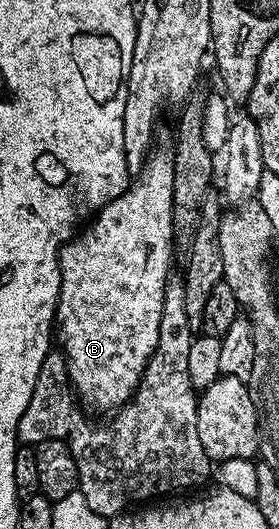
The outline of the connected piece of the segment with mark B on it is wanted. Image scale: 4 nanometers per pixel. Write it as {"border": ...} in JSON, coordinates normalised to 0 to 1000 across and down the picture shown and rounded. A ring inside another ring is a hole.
{"border":[[[520,301],[516,310],[530,316],[530,331],[516,331],[516,346],[477,344],[455,357],[434,359],[409,380],[394,380],[369,395],[344,401],[326,420],[215,469],[215,558],[201,563],[194,611],[208,620],[208,648],[219,648],[211,654],[222,658],[233,682],[244,684],[244,718],[258,722],[258,735],[272,741],[276,756],[315,773],[326,769],[401,769],[398,773],[441,769],[487,739],[502,716],[516,711],[530,677],[559,665],[566,652],[573,609],[588,597],[588,546],[609,535],[602,509],[616,501],[616,474],[624,476],[616,448],[624,323],[602,323],[602,316],[573,316],[573,323],[545,323],[545,308],[527,301]]]}

